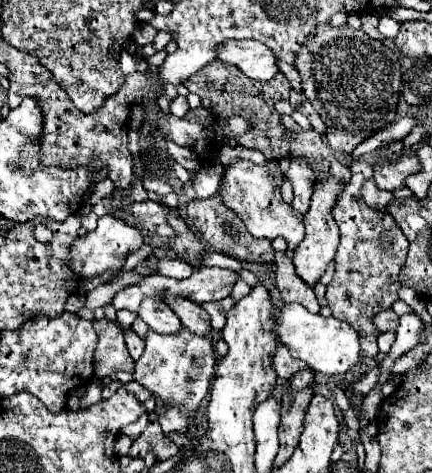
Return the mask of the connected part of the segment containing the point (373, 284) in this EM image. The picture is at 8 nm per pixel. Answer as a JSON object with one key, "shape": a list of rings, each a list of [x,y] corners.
{"shape":[[[352,161],[350,165],[352,179],[348,187],[342,189],[336,205],[332,207],[332,217],[340,227],[340,245],[336,251],[336,271],[326,291],[328,307],[332,309],[332,317],[346,321],[360,335],[360,355],[362,359],[376,357],[376,337],[372,319],[378,311],[390,309],[390,305],[398,299],[398,273],[402,263],[406,261],[408,239],[400,231],[400,227],[384,215],[384,211],[372,209],[364,203],[360,195],[360,187],[366,179],[372,177],[372,167],[366,161]]]}

